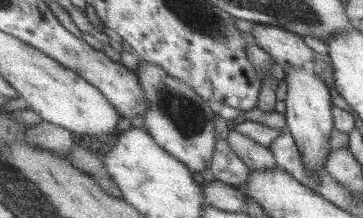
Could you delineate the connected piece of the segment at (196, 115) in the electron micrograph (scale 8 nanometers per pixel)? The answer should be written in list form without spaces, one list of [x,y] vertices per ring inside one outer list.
[[[139,60],[139,67],[135,71],[140,77],[141,87],[150,103],[148,113],[144,115],[147,131],[171,155],[180,159],[193,171],[207,171],[212,166],[216,145],[218,142],[217,129],[215,129],[215,113],[207,105],[206,99],[188,83],[169,75],[165,68]]]

